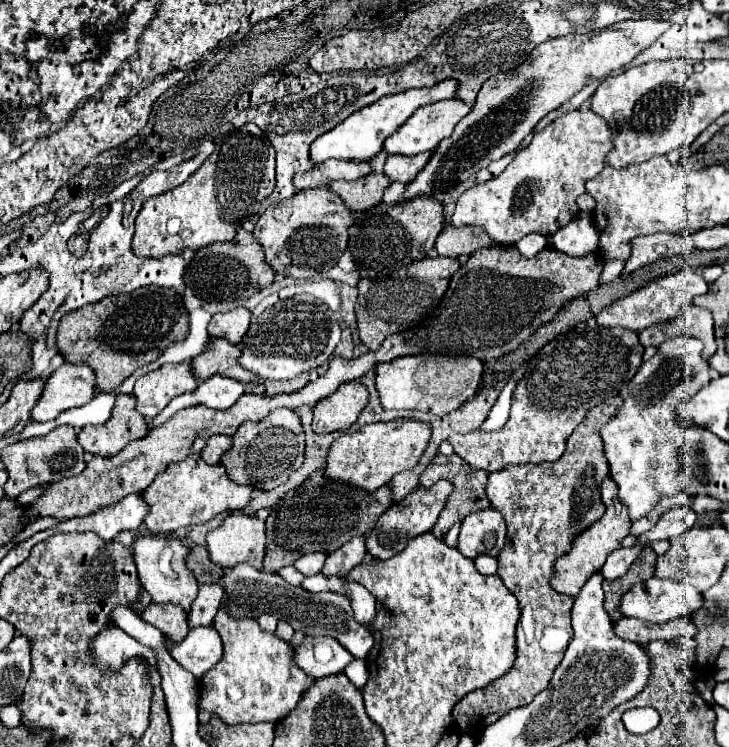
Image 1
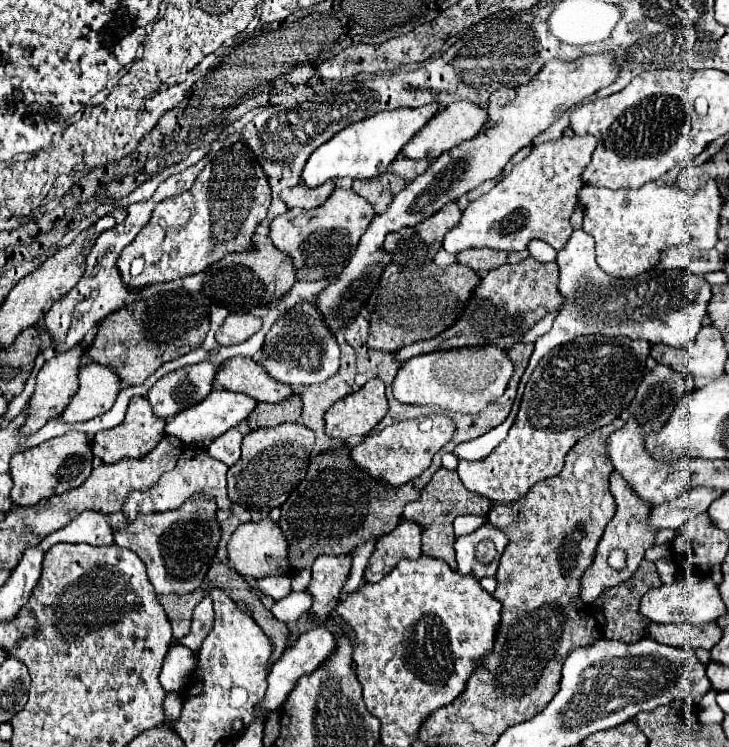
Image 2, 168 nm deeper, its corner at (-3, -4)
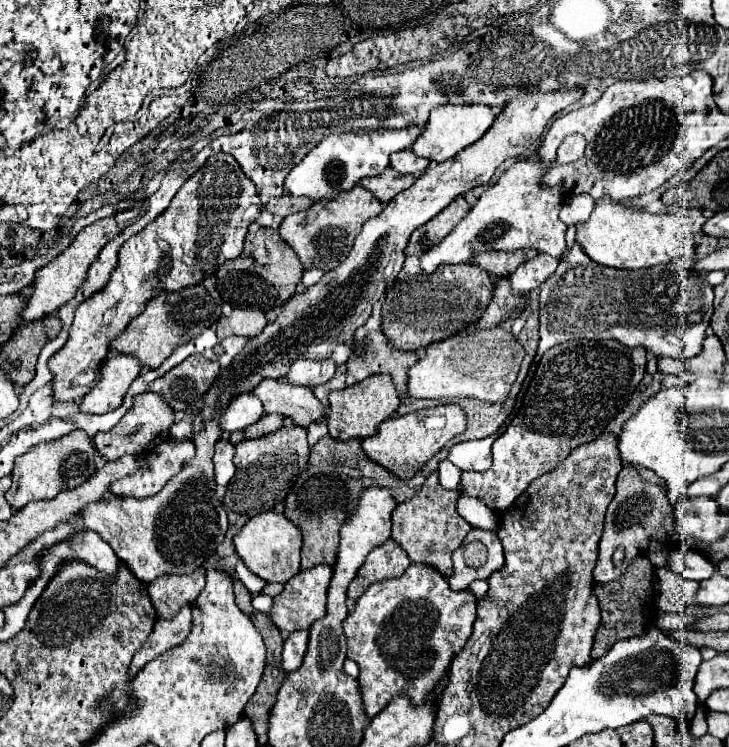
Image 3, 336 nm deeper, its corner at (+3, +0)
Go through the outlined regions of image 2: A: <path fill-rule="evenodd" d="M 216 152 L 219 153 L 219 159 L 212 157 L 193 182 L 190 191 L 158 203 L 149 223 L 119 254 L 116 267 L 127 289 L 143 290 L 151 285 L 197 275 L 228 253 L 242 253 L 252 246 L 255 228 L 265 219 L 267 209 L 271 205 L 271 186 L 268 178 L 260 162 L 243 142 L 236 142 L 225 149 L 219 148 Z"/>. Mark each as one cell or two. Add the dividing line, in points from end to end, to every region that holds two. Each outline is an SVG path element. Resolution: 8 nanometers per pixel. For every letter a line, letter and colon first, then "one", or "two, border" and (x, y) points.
A: one

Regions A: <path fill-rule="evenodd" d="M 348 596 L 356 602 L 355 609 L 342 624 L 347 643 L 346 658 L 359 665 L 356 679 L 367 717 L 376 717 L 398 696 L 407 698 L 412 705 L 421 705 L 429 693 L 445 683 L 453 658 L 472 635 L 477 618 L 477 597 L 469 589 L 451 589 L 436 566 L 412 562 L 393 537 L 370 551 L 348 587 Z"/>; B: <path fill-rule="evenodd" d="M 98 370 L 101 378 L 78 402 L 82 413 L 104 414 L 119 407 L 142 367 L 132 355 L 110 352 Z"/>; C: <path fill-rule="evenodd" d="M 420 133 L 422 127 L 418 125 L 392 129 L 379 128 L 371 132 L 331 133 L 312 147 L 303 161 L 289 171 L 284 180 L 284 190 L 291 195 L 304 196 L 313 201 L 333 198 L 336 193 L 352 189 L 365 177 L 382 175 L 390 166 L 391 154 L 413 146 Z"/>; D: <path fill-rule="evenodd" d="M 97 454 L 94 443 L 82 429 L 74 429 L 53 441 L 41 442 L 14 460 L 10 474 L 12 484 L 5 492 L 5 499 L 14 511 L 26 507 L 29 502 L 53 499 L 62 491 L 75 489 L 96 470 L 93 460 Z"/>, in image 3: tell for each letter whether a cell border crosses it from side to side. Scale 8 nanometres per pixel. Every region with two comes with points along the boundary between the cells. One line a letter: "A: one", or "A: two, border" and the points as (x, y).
A: two, border (412, 562), (398, 576), (373, 582), (356, 600)
B: one
C: one
D: one

